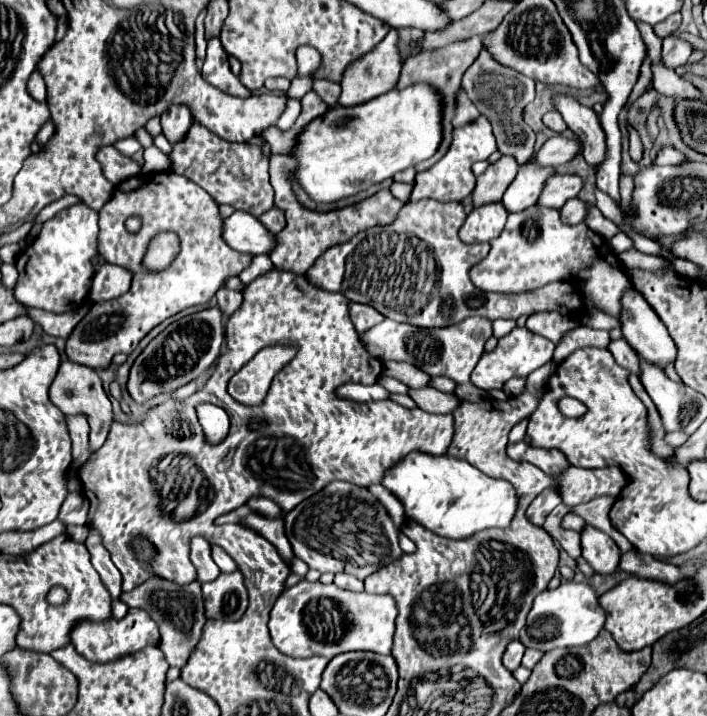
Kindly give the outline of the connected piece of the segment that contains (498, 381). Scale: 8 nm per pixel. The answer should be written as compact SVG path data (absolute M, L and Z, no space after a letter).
M515 327L505 337L499 339L499 343L493 351L483 353L483 357L479 359L477 367L471 373L471 383L477 385L479 389L485 389L485 391L487 389L501 389L505 381L509 381L513 377L529 375L531 371L549 363L553 359L553 349L555 349L555 345L549 339L543 339L541 335L527 331L527 327Z

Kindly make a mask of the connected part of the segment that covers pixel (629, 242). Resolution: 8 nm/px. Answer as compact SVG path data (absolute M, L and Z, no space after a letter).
M617 233L609 243L611 243L611 247L613 247L615 253L625 253L625 251L633 249L633 239L627 237L625 233Z

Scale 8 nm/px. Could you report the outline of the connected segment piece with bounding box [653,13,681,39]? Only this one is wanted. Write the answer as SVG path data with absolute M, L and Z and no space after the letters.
M673 13L673 15L669 15L665 21L661 21L659 25L655 25L653 29L655 29L655 33L663 39L663 37L675 33L679 25L681 25L681 13Z

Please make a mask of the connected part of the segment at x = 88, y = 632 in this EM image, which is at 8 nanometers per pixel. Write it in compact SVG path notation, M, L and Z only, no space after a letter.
M129 609L125 619L109 619L107 623L83 623L75 627L75 637L71 637L73 647L77 649L79 655L83 655L89 661L99 661L99 663L109 663L117 661L125 655L137 653L147 645L159 645L159 631L157 623L147 615L143 609Z

